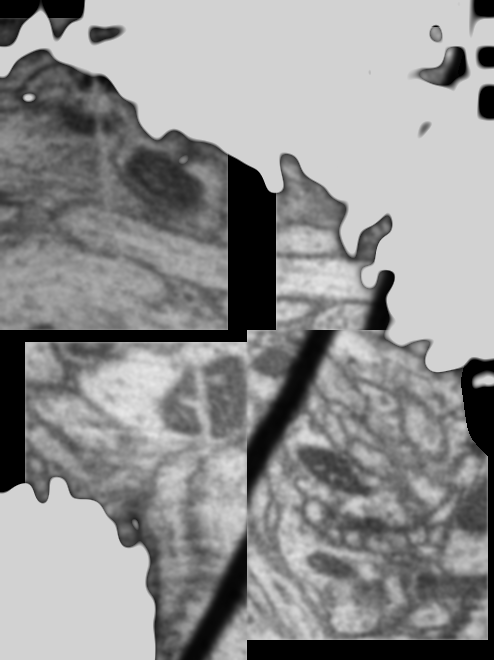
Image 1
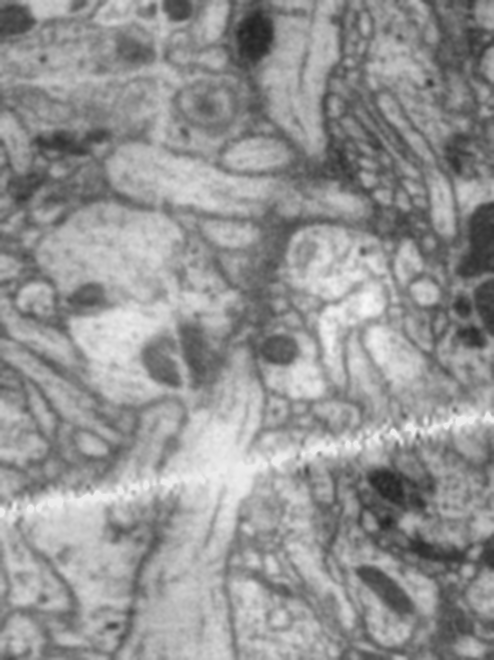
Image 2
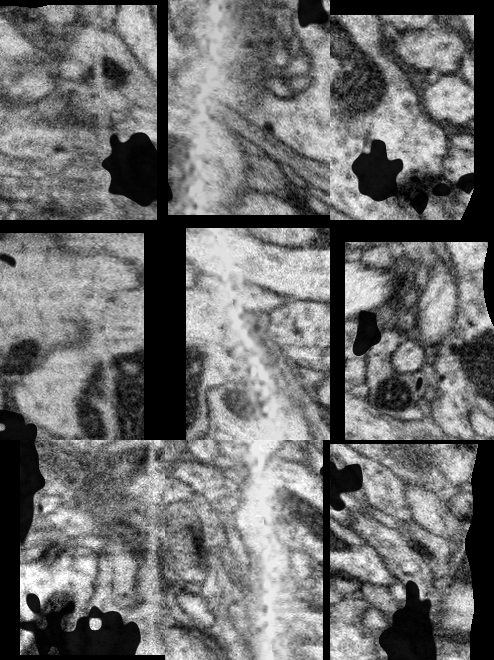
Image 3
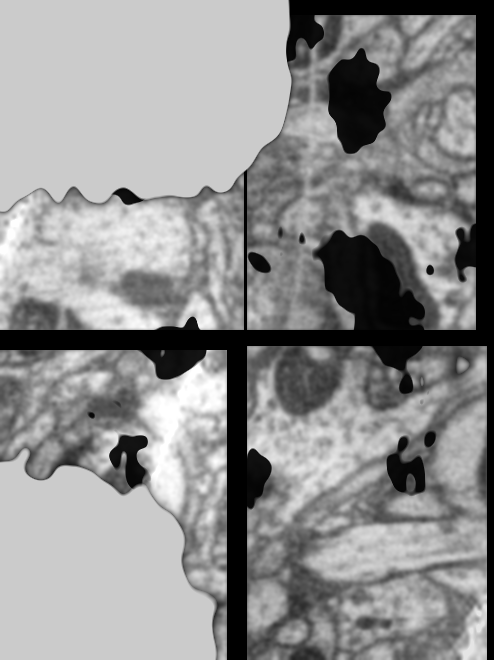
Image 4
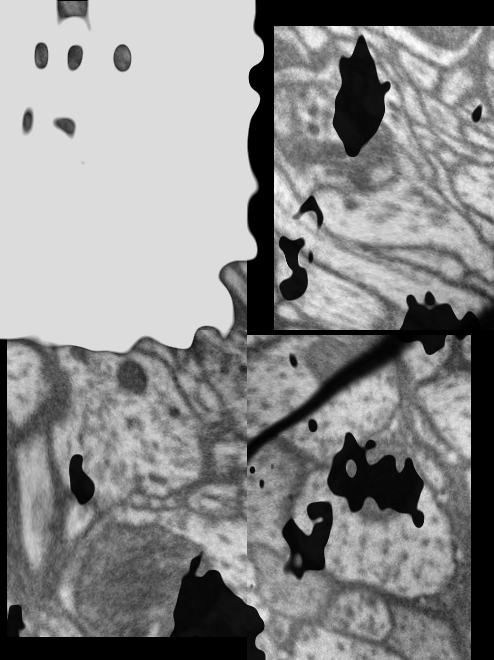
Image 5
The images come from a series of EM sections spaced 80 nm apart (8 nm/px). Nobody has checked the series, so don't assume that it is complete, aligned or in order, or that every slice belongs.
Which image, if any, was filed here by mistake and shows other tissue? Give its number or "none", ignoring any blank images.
5

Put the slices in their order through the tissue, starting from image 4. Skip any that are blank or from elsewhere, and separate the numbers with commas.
4, 3, 1, 2

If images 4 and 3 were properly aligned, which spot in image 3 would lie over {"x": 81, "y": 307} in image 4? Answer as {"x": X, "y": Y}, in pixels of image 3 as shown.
{"x": 86, "y": 362}

